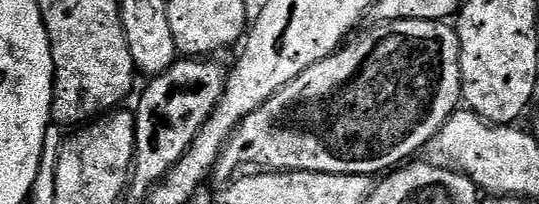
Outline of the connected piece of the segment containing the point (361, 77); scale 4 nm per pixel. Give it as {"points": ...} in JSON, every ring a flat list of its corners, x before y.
{"points":[[401,18,398,22,387,22,379,25,383,26,369,31,356,46,351,46,352,44,344,45,336,50,331,57,321,60,317,64,310,66,305,72,301,72,301,76,297,76,297,80,293,80,288,86,278,90,257,112,249,115,239,126,239,129,232,134,231,141,227,143,226,150,224,150,222,157,219,158,218,165,215,166,214,177,216,179,219,177,222,181,221,183,227,184,236,177,235,170,243,172,248,168,255,172,296,170,297,172,376,176,375,174,381,173,382,170,387,170,386,172,394,171,396,168,402,167,408,160,414,159,418,155,415,153,423,145,424,149,447,123,448,118,455,113,463,97,463,73,459,67,459,61,461,60,459,32,454,25,448,24,446,21,431,22,428,18]]}

